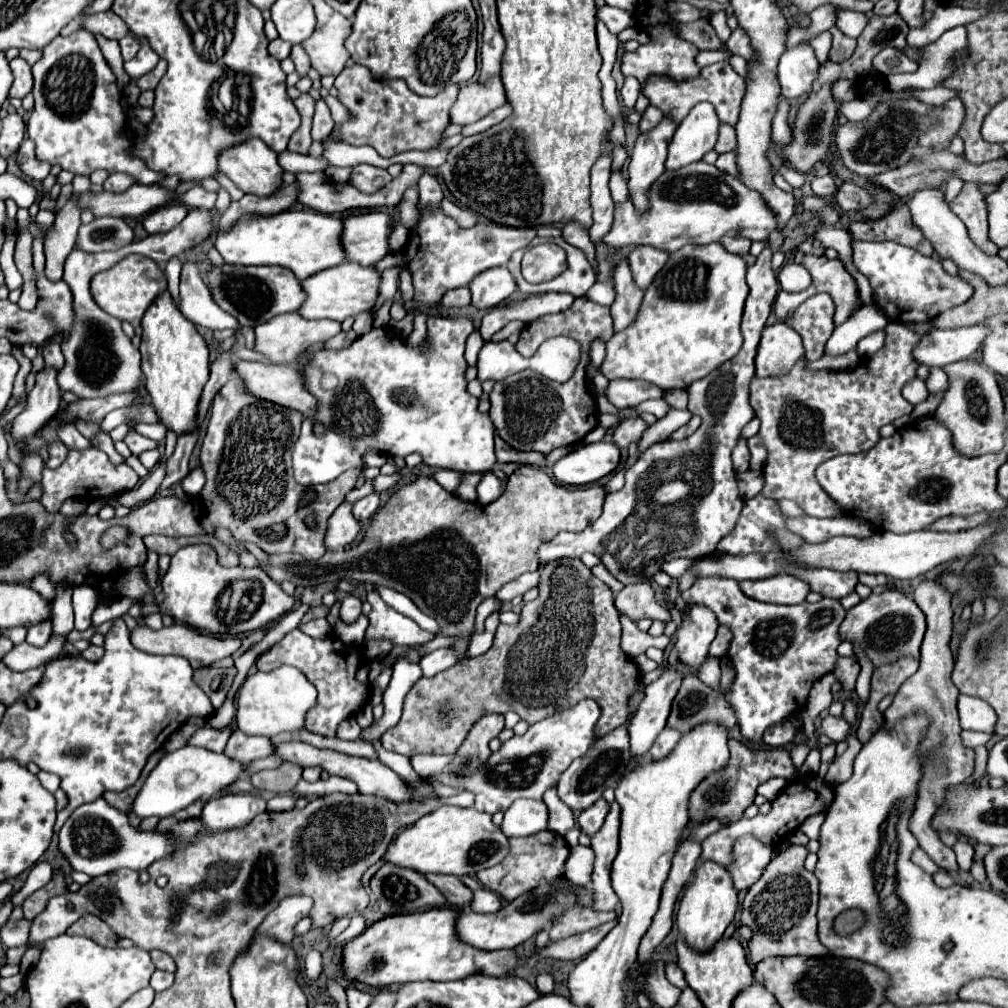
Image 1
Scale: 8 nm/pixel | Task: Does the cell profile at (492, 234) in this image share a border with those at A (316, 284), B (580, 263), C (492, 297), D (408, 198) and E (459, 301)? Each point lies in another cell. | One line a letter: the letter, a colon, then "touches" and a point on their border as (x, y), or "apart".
A: touches (378, 291)
B: touches (519, 249)
C: touches (482, 271)
D: touches (417, 220)
E: touches (447, 291)

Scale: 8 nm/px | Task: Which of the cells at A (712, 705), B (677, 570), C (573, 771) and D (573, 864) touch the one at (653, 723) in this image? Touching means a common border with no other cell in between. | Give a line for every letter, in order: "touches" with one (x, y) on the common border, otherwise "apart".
A: touches (672, 702)
B: apart
C: touches (628, 740)
D: apart

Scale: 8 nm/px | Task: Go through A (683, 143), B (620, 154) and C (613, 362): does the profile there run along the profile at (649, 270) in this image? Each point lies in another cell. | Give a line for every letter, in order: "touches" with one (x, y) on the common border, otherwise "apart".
A: apart
B: apart
C: touches (658, 274)

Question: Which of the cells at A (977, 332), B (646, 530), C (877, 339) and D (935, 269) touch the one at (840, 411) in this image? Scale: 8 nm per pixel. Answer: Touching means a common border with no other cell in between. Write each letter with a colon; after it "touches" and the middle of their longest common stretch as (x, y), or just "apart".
A: touches (913, 351)
B: touches (749, 397)
C: touches (879, 349)
D: touches (899, 323)

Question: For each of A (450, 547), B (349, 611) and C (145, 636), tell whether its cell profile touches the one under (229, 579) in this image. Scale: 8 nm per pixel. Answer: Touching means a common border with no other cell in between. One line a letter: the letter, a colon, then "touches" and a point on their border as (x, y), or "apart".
A: touches (268, 575)
B: apart
C: touches (197, 628)

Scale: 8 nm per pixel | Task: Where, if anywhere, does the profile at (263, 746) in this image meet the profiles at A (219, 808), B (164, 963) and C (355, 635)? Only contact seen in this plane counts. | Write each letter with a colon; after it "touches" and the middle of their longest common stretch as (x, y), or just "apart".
A: apart
B: apart
C: apart

